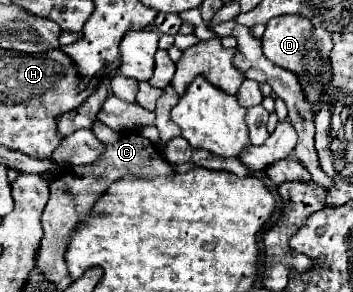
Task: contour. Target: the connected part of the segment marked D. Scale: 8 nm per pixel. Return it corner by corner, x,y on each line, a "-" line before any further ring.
277,16
267,22
267,30
263,34
263,54
277,66
295,72
303,84
303,92
307,92
307,100
311,100
313,116
319,112
319,96
325,92
327,80
331,80
331,34
319,26
313,26
305,16

